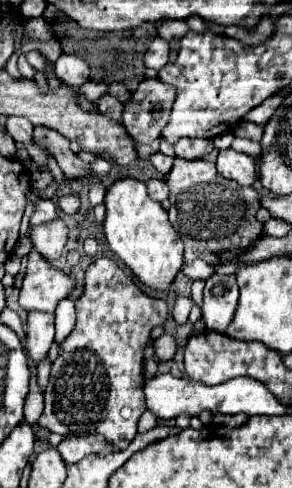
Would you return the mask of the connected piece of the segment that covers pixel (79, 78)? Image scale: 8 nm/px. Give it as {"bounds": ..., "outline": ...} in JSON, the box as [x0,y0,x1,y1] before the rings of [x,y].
{"bounds":[55,55,89,87],"outline":[[[61,55],[55,61],[55,75],[63,85],[81,87],[85,81],[89,81],[89,65],[75,55]]]}

